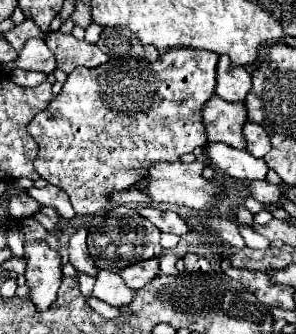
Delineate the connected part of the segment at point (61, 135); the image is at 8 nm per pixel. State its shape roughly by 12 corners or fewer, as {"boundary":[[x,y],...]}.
{"boundary":[[219,56],[77,68],[29,122],[77,214],[207,144]]}

